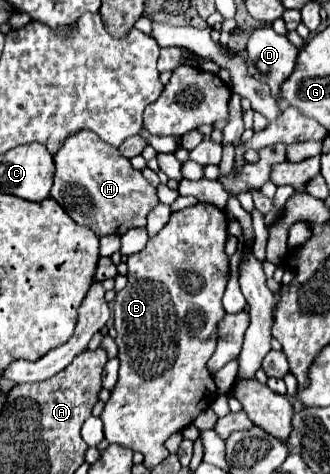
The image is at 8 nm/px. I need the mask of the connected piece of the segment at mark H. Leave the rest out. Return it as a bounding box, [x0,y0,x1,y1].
[50,132,158,236]

